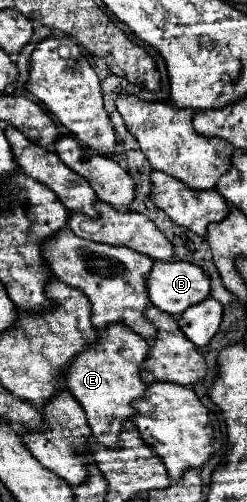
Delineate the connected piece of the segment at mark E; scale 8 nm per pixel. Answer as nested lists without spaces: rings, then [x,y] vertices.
[[[110,323],[104,331],[98,331],[98,343],[80,351],[72,363],[68,363],[68,371],[64,371],[66,387],[82,405],[88,427],[92,429],[92,437],[108,447],[118,445],[118,435],[122,431],[122,423],[134,417],[132,403],[142,397],[146,385],[140,379],[140,365],[148,355],[148,341],[136,335],[132,329],[122,323]]]

